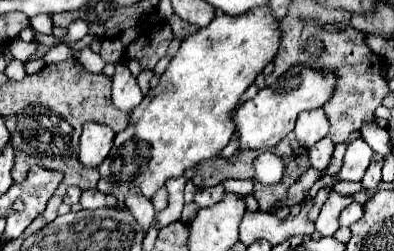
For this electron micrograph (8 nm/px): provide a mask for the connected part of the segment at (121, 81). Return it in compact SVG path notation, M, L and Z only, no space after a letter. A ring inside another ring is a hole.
M122 60L116 64L116 72L112 76L112 102L118 110L122 112L132 112L132 108L136 108L136 104L140 104L140 100L144 98L144 94L140 92L140 86L136 82L136 78L130 74L128 64Z

